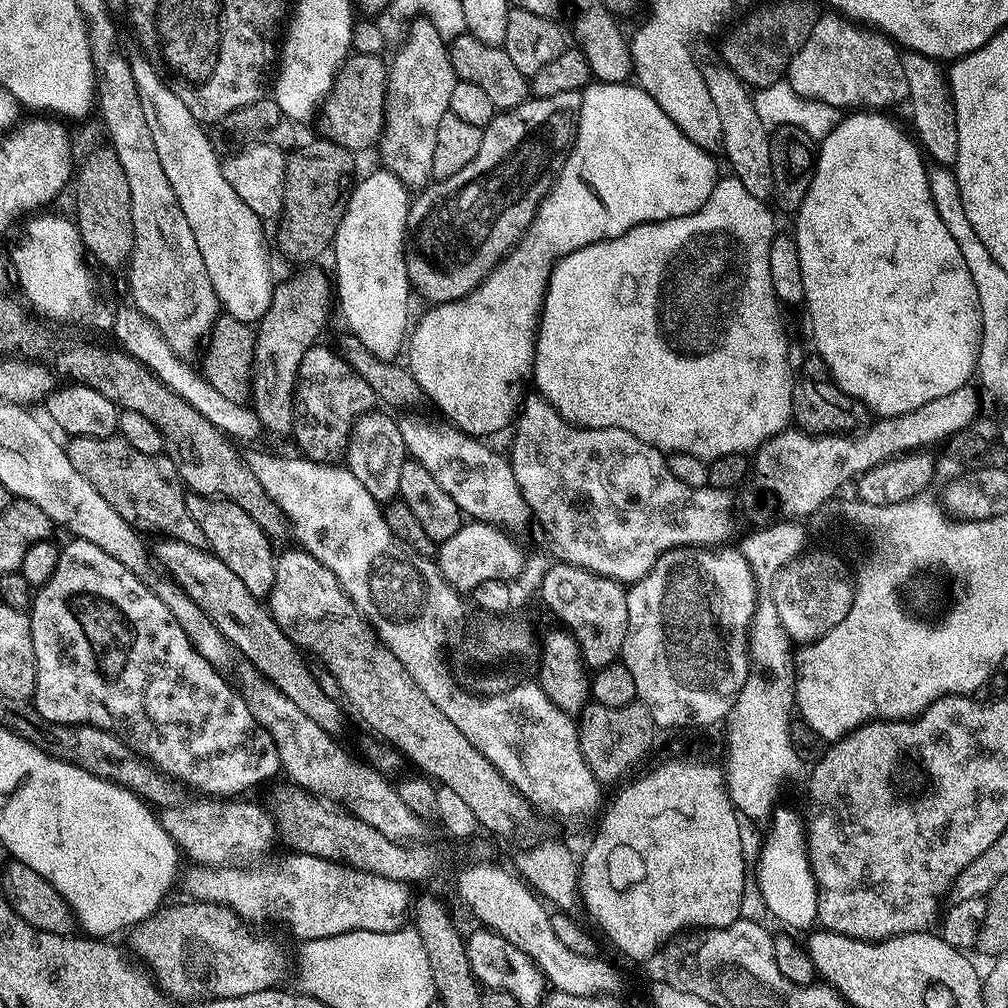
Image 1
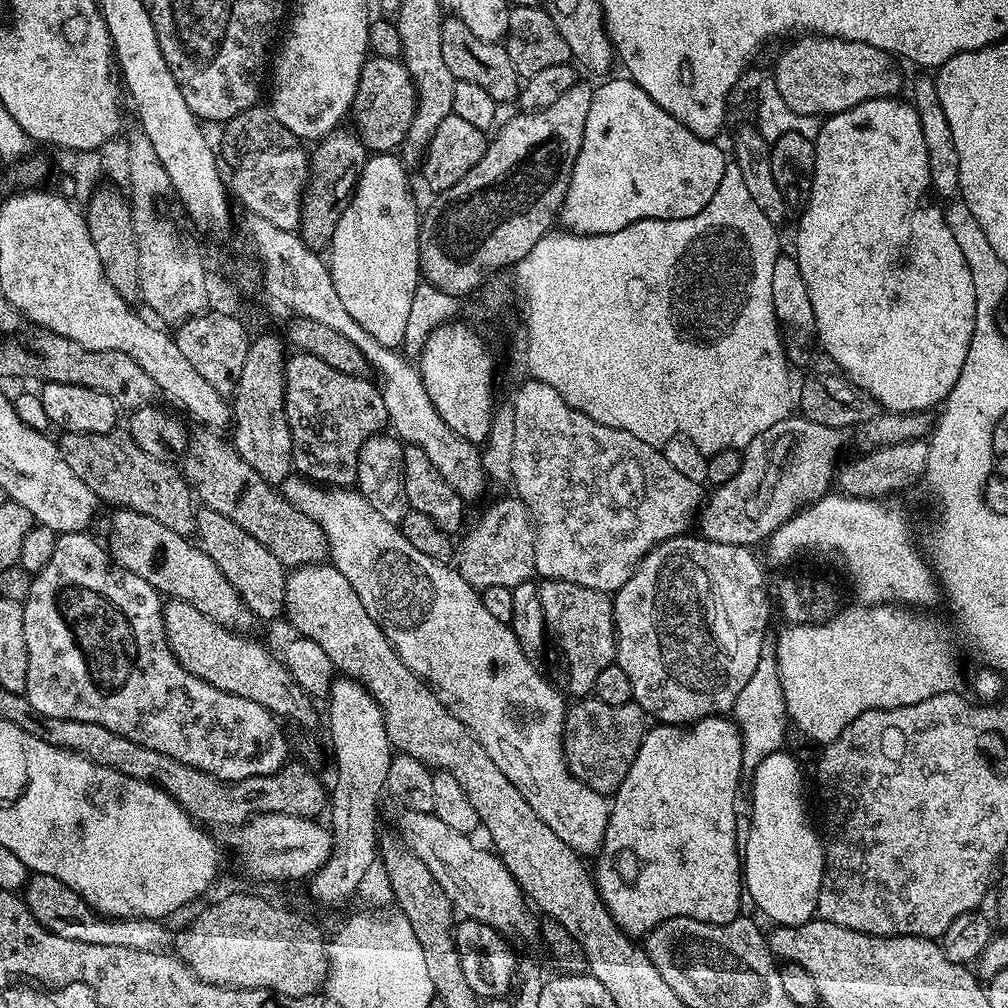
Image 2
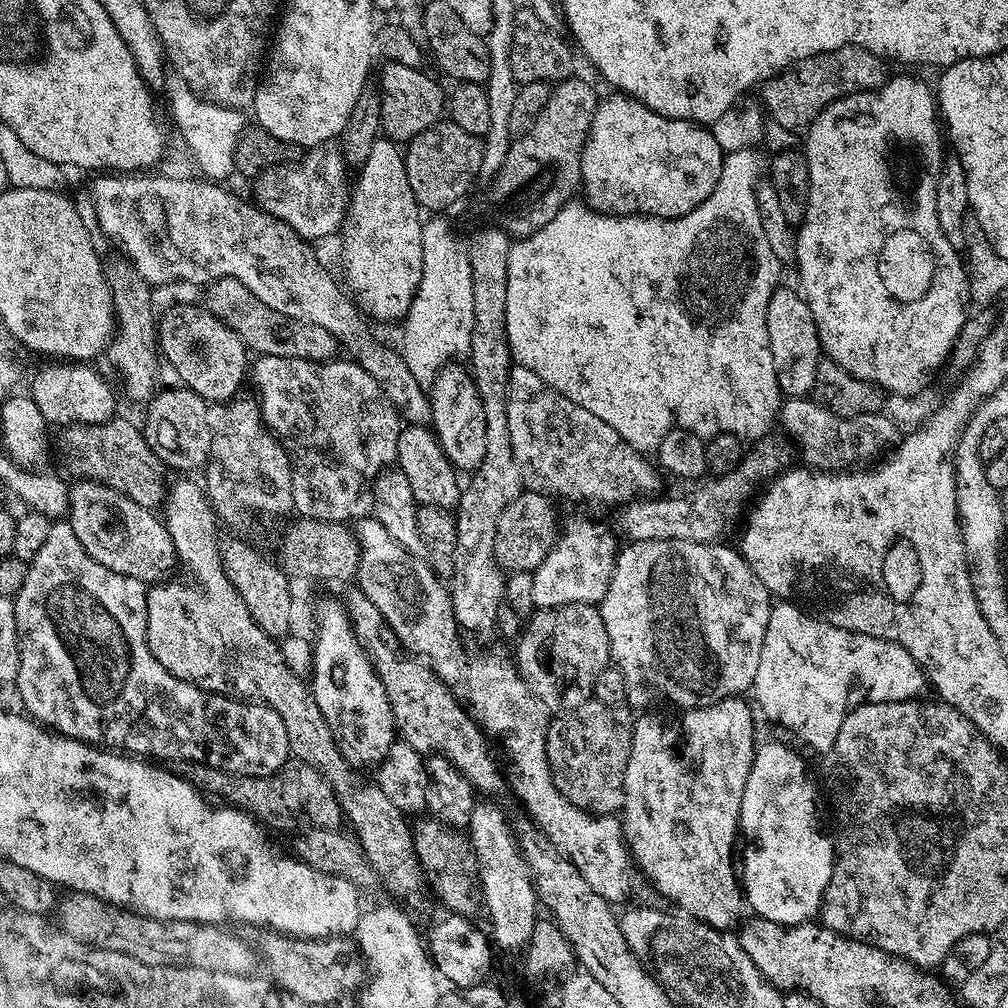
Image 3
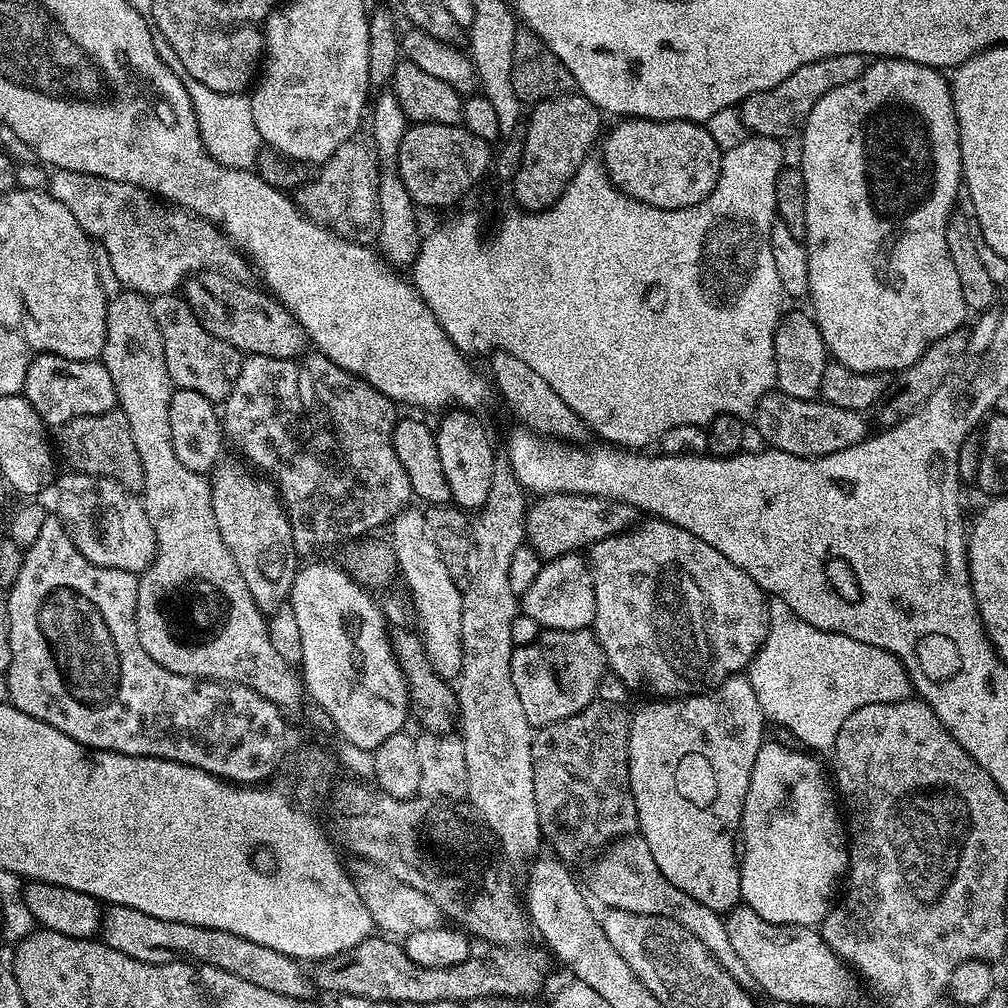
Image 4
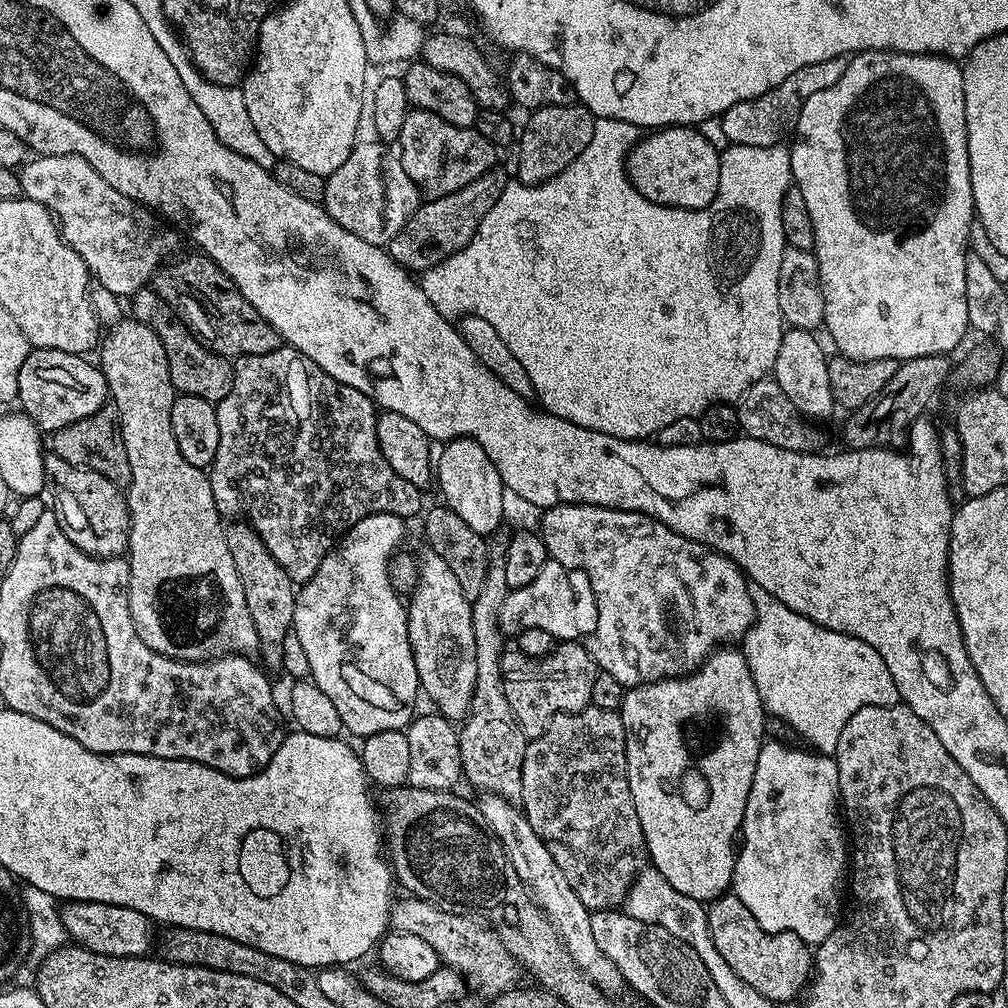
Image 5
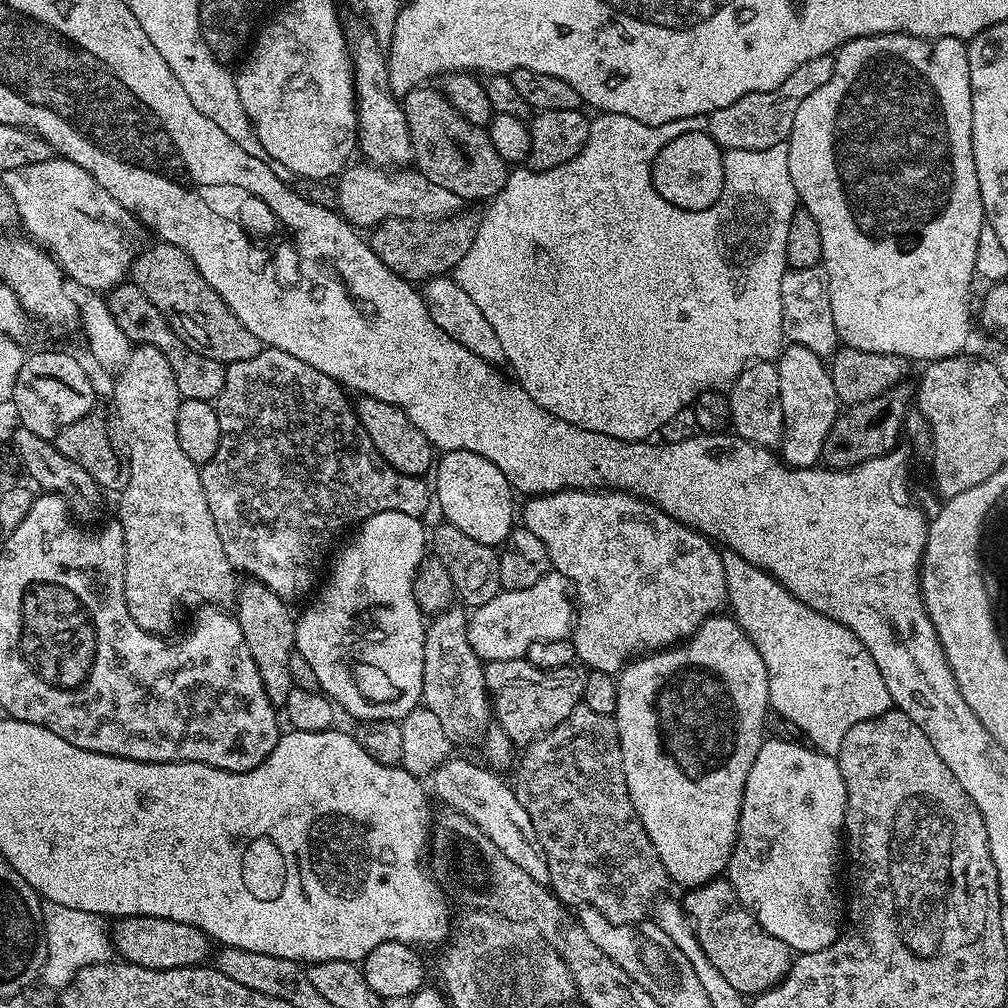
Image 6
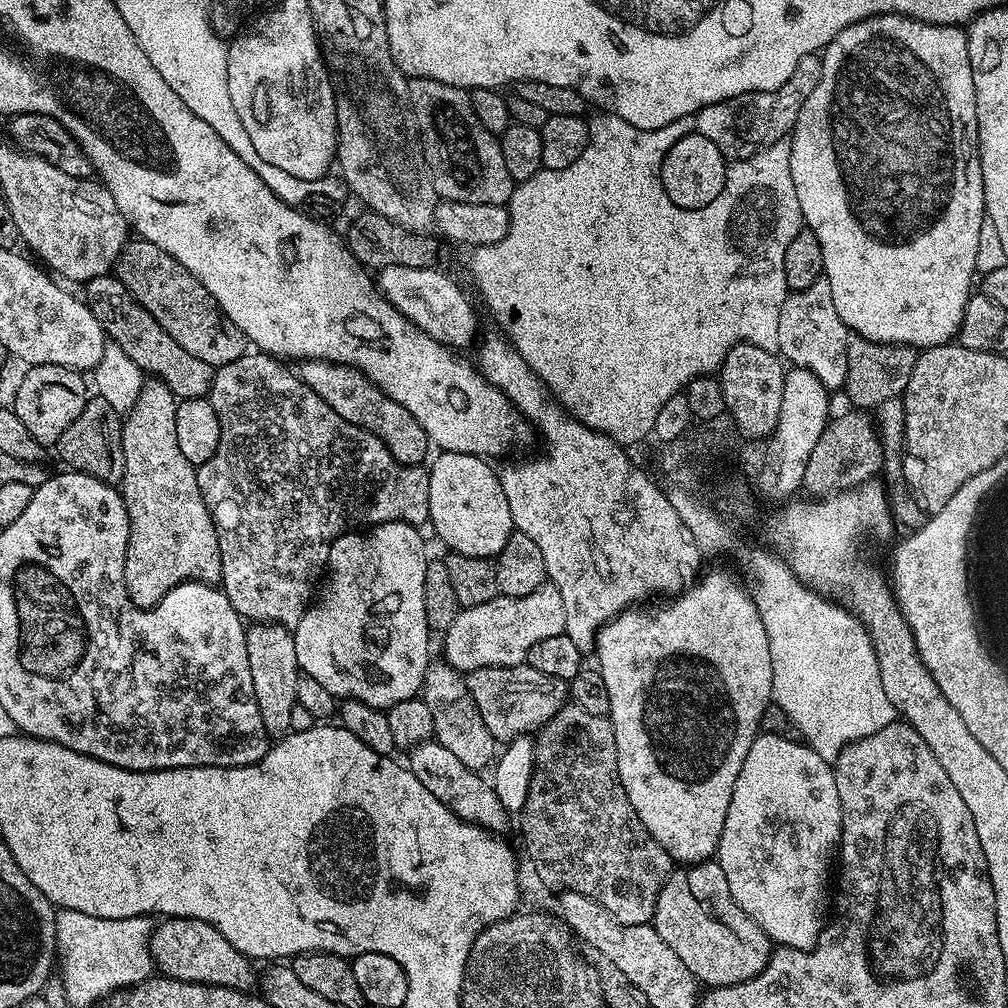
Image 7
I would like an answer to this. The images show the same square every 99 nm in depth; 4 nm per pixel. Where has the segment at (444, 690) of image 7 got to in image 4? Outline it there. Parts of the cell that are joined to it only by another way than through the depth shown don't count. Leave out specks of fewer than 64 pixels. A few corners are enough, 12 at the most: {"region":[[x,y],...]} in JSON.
{"region":[[419,507],[390,521],[430,666],[462,670],[461,585]]}

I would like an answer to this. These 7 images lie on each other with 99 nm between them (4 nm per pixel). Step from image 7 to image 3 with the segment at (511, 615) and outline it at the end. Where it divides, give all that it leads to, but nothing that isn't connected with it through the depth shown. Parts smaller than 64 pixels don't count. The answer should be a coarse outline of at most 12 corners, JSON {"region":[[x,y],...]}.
{"region":[[565,523],[532,573],[533,605],[599,605],[618,543]]}

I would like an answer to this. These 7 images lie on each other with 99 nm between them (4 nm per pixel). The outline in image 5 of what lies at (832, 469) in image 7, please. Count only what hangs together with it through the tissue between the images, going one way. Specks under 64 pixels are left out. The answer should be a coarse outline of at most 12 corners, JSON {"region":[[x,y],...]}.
{"region":[[947,355],[901,363],[844,424],[849,449],[886,448],[954,372]]}

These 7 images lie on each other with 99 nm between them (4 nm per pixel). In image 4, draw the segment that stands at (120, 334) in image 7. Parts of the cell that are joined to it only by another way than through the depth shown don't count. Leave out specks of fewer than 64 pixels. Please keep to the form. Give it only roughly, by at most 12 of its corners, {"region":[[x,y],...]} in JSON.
{"region":[[180,294],[151,297],[176,388],[223,402],[242,354]]}

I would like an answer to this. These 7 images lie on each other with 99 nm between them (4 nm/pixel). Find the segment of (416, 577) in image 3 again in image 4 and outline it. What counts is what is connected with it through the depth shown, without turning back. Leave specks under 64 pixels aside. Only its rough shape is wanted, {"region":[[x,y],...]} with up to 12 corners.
{"region":[[633,834],[588,872],[597,905],[678,922],[738,983],[725,917],[678,890]]}

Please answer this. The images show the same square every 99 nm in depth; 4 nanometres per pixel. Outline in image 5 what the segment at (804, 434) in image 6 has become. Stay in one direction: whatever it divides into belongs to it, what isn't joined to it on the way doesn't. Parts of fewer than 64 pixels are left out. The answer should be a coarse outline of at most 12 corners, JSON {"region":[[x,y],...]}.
{"region":[[788,328],[774,378],[812,422],[834,409],[815,331]]}

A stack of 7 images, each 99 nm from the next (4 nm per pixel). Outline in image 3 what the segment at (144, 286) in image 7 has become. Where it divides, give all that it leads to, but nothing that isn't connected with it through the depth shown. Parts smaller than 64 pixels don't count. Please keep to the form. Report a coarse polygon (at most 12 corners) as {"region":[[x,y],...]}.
{"region":[[218,278],[203,307],[253,353],[337,359],[334,334],[260,302]]}

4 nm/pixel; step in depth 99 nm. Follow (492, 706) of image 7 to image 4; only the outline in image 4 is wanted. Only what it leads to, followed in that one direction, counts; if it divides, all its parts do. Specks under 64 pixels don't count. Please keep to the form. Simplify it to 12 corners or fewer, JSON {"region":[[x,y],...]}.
{"region":[[541,631],[510,674],[533,729],[596,700],[591,631]]}

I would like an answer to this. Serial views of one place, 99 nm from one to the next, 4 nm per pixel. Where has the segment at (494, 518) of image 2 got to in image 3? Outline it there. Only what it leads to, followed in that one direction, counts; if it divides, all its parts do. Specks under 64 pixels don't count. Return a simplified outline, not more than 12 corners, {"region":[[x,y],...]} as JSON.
{"region":[[543,492],[520,493],[498,520],[496,561],[535,572],[562,528]]}

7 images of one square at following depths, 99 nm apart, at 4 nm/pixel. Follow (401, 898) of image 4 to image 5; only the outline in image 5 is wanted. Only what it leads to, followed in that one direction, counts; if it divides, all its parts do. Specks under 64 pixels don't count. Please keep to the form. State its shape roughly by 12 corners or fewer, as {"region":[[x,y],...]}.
{"region":[[413,895],[391,927],[418,934],[487,1002],[521,964],[491,926]]}

